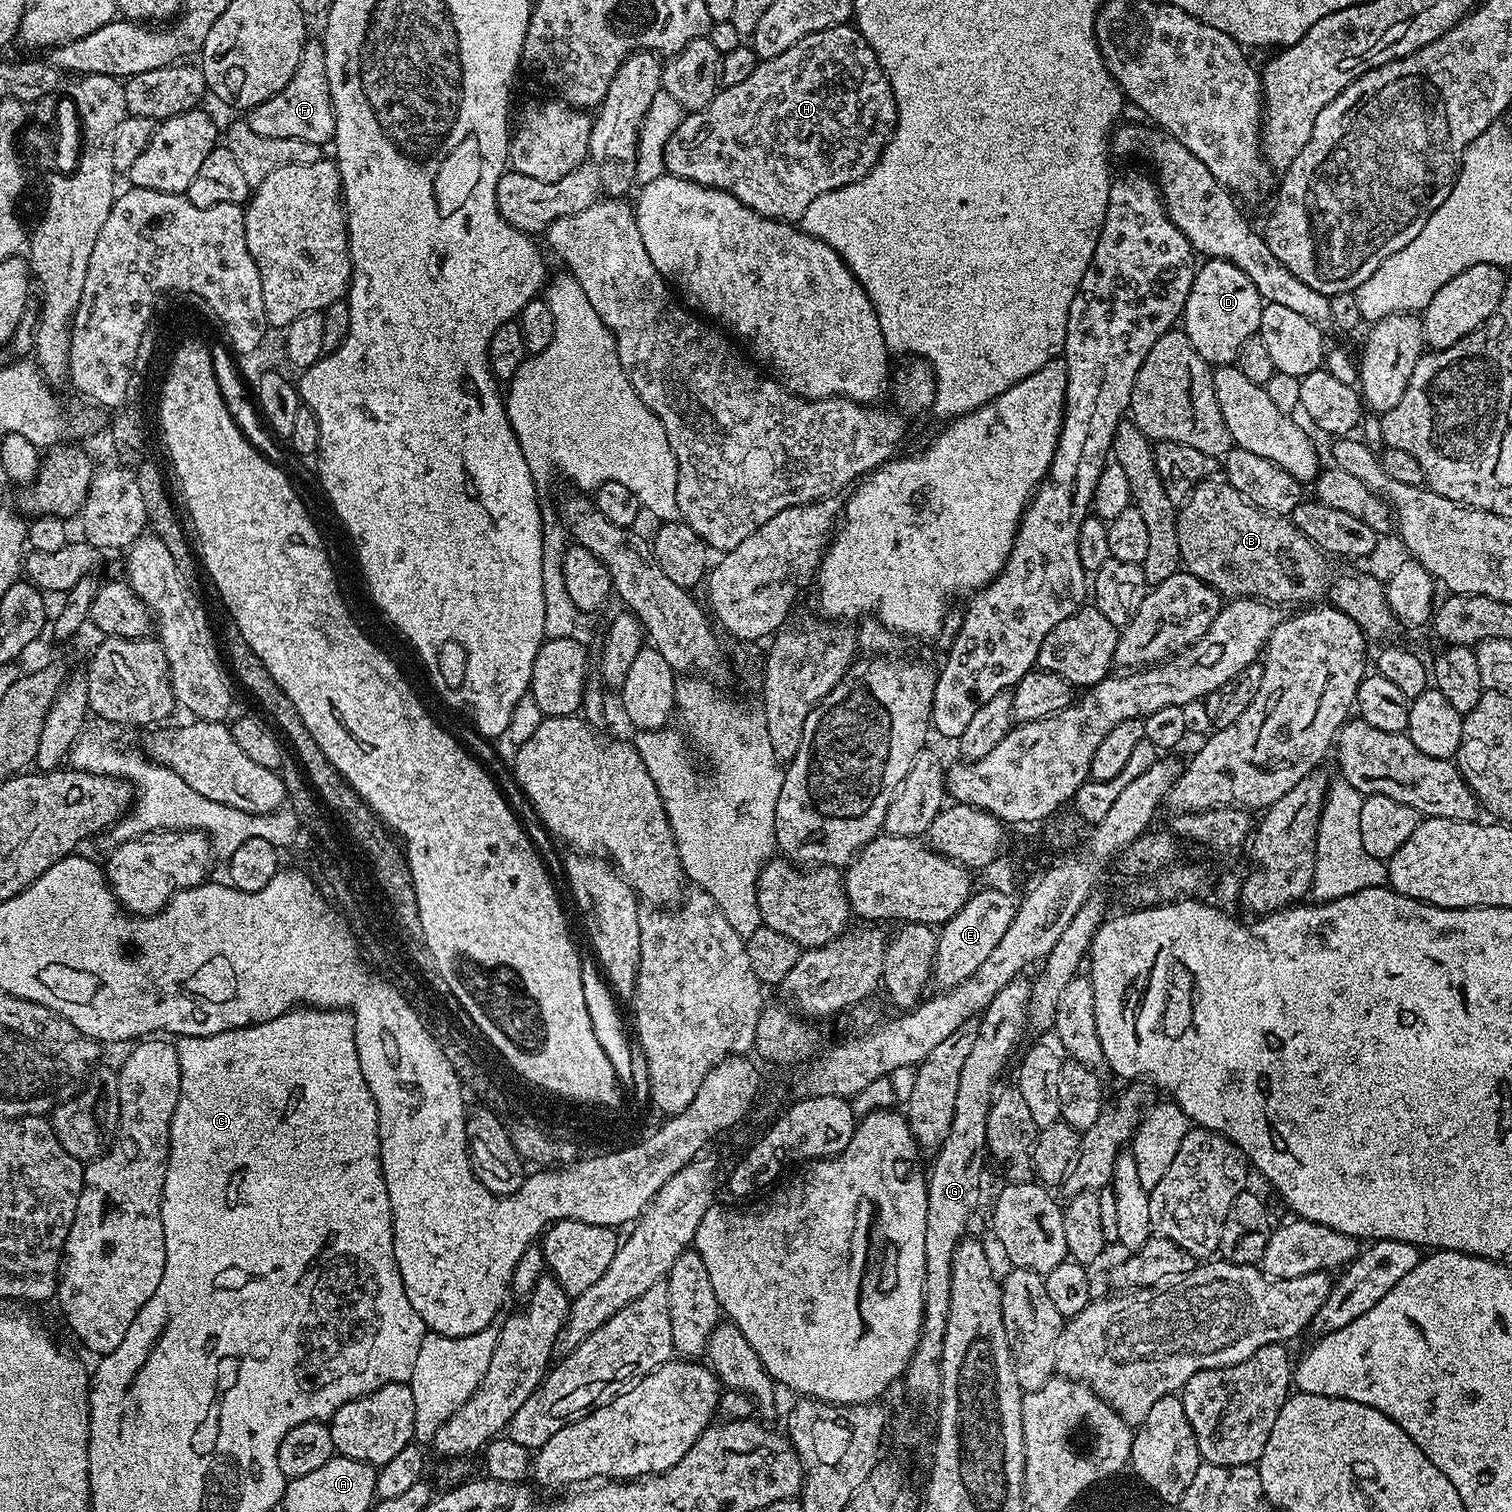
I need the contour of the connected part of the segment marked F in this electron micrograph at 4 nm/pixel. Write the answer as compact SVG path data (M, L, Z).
M309 39L304 45L304 53L286 86L278 90L266 102L262 102L256 108L247 113L246 123L254 134L262 134L262 138L294 138L302 142L311 144L327 145L336 134L336 119L334 118L334 106L332 105L332 95L330 94L330 82L326 72L326 54L324 53L323 43L319 39Z

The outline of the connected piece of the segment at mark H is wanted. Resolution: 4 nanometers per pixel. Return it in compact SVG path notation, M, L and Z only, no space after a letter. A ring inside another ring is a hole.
M851 23L839 24L833 28L818 30L806 38L802 38L802 42L790 46L790 50L778 54L772 60L760 62L754 72L739 84L721 87L709 105L700 112L687 113L681 119L678 130L674 132L670 142L664 148L664 166L667 175L677 176L707 188L717 188L728 192L746 206L750 206L750 210L754 210L760 216L771 220L796 222L803 216L806 206L810 206L810 202L814 202L814 198L832 192L836 188L858 182L868 172L871 172L872 167L880 161L884 147L888 145L896 127L896 118L896 98L892 95L892 87L874 50L868 45L863 34Z

